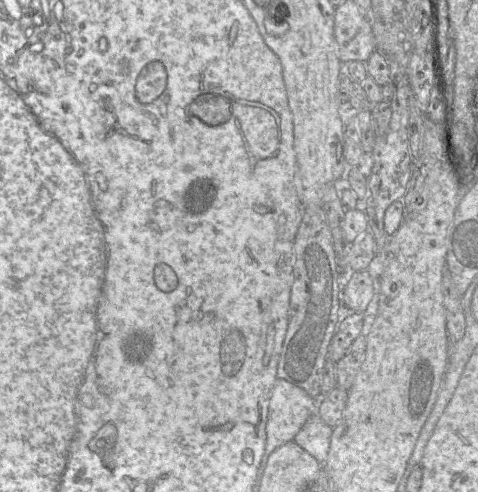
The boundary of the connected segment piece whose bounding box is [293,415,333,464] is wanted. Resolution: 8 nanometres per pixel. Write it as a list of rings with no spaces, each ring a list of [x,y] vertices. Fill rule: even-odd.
[[[317,415],[311,416],[293,441],[324,464],[331,447],[333,428]]]

